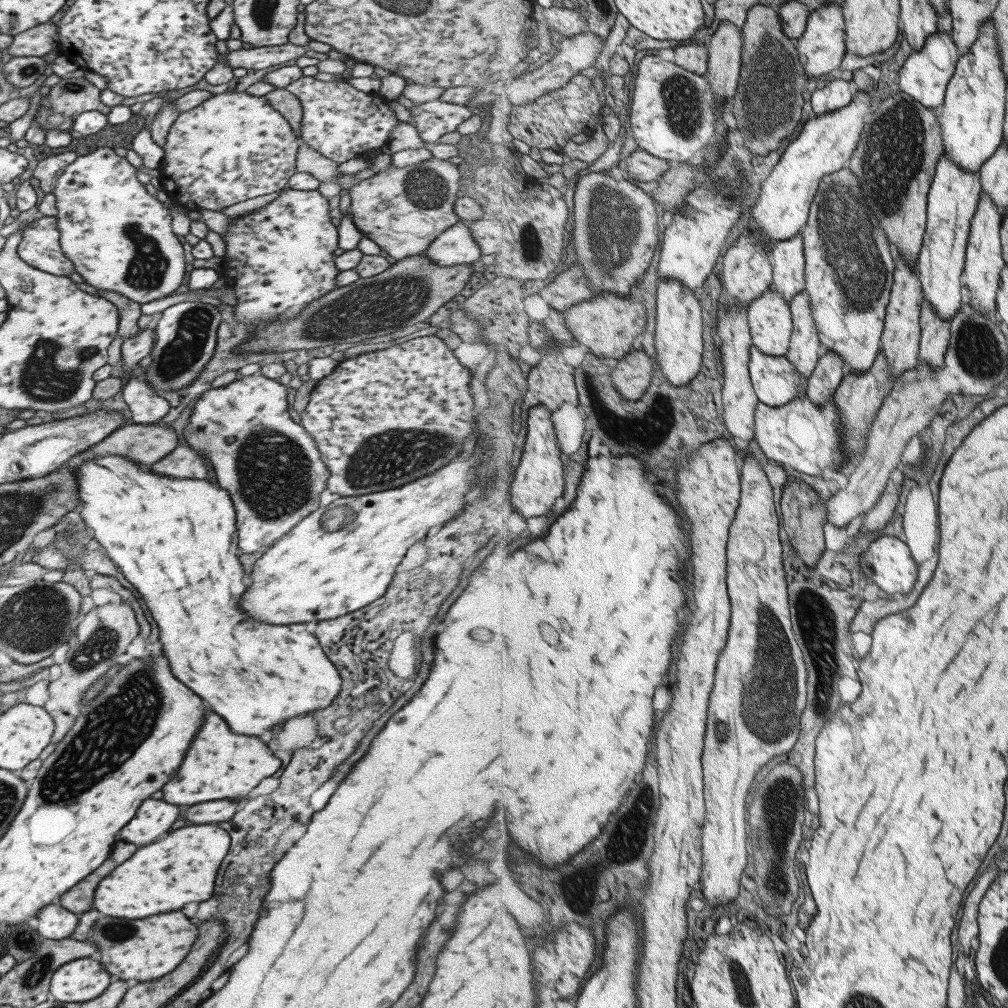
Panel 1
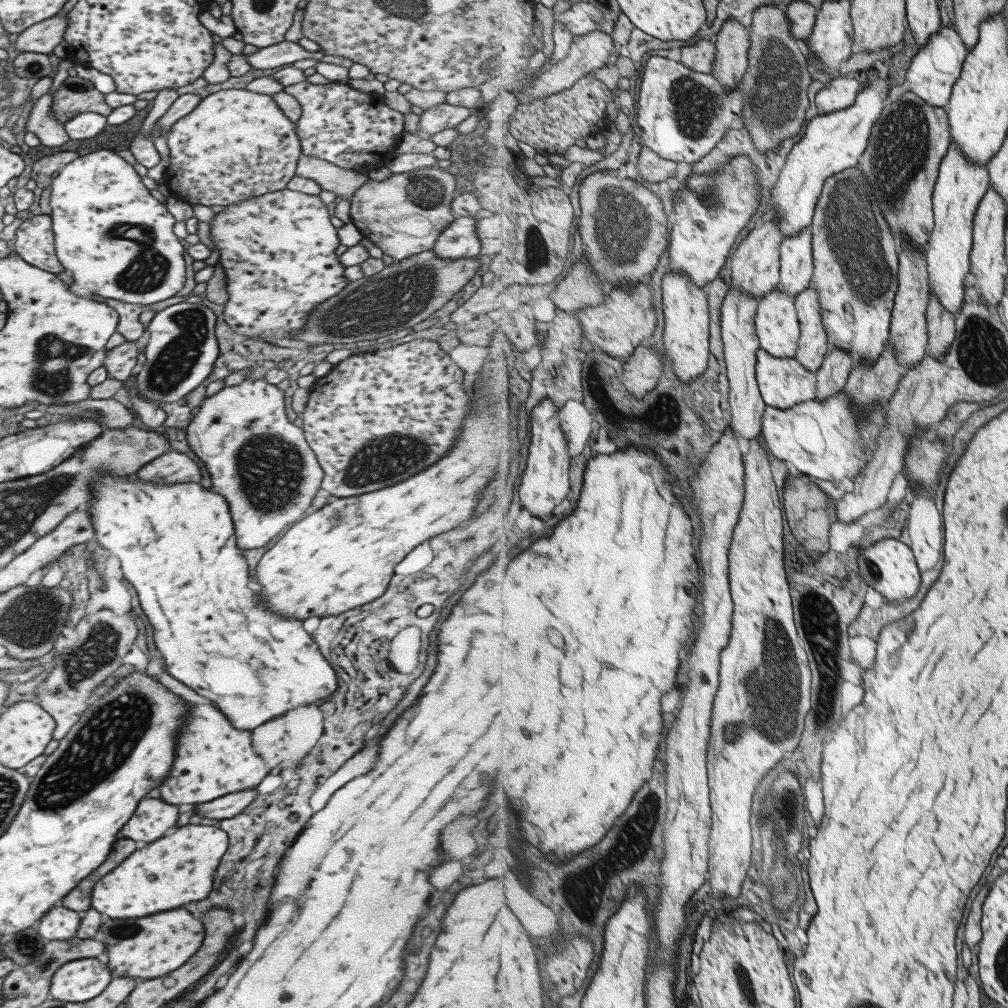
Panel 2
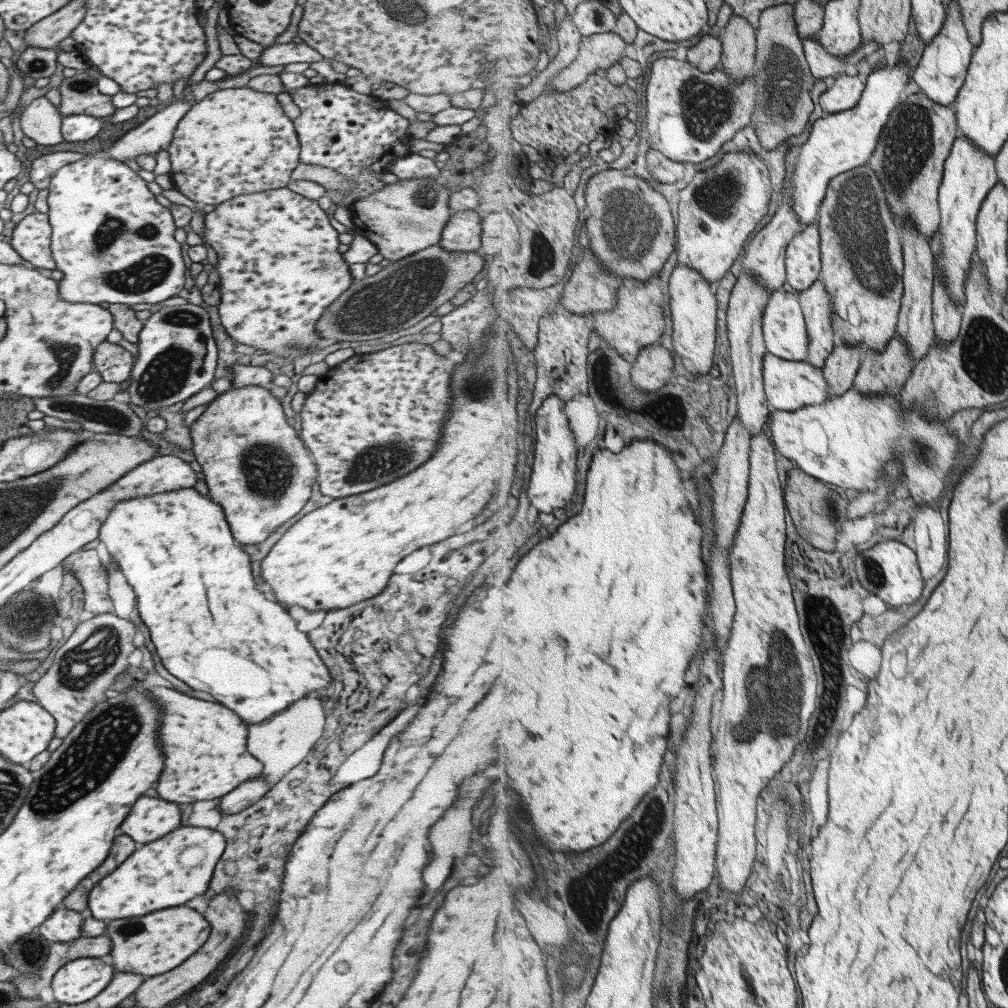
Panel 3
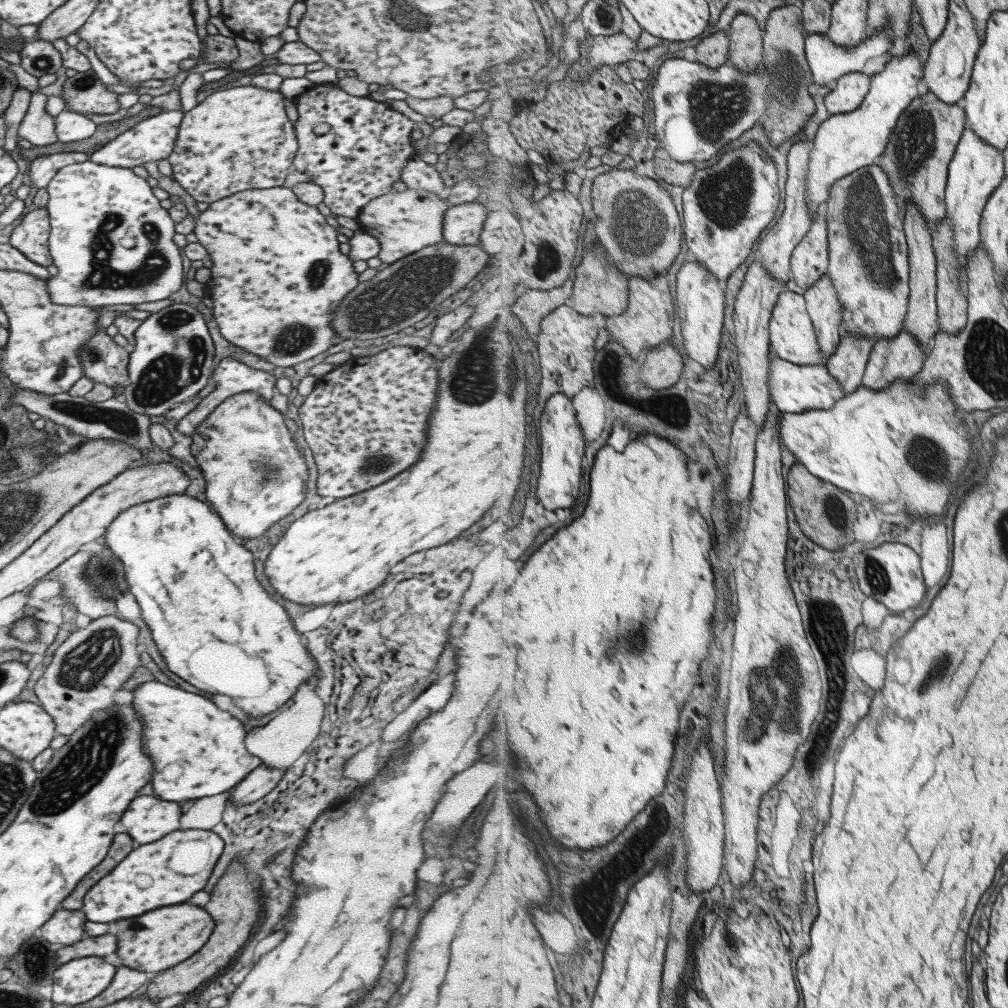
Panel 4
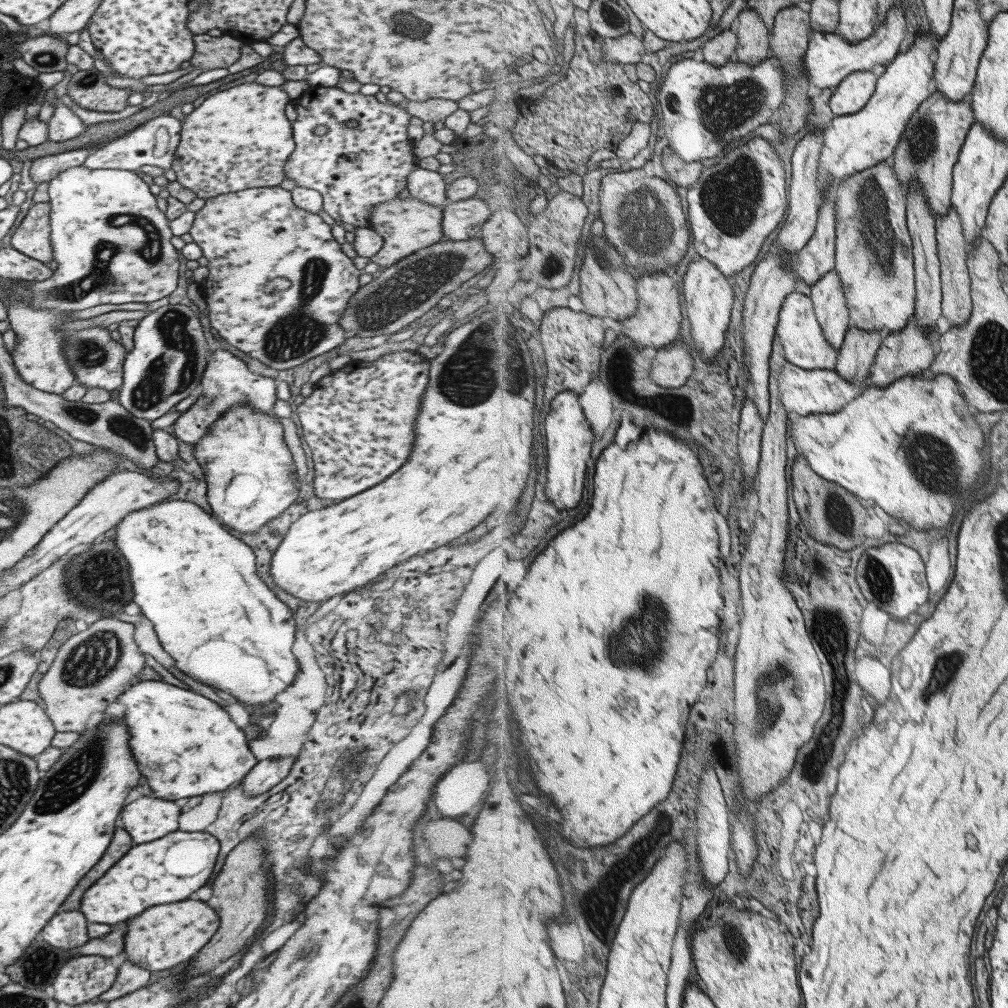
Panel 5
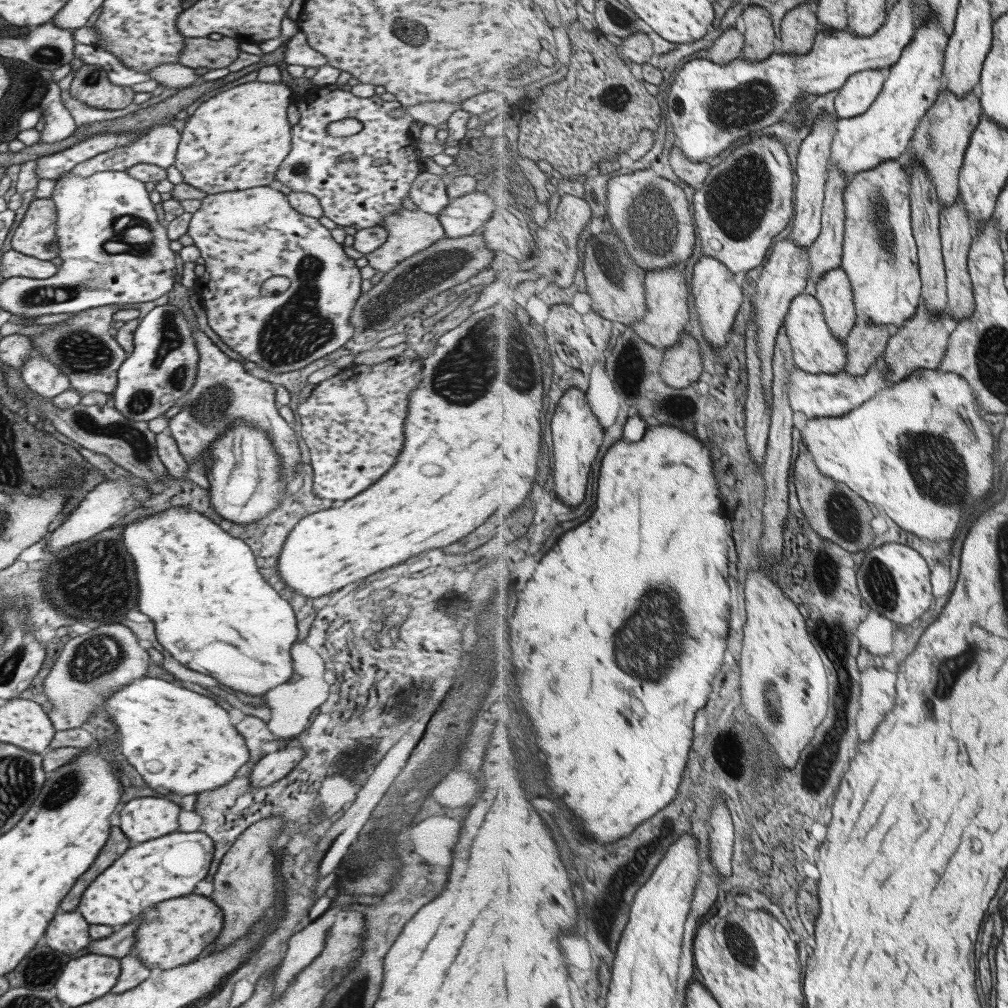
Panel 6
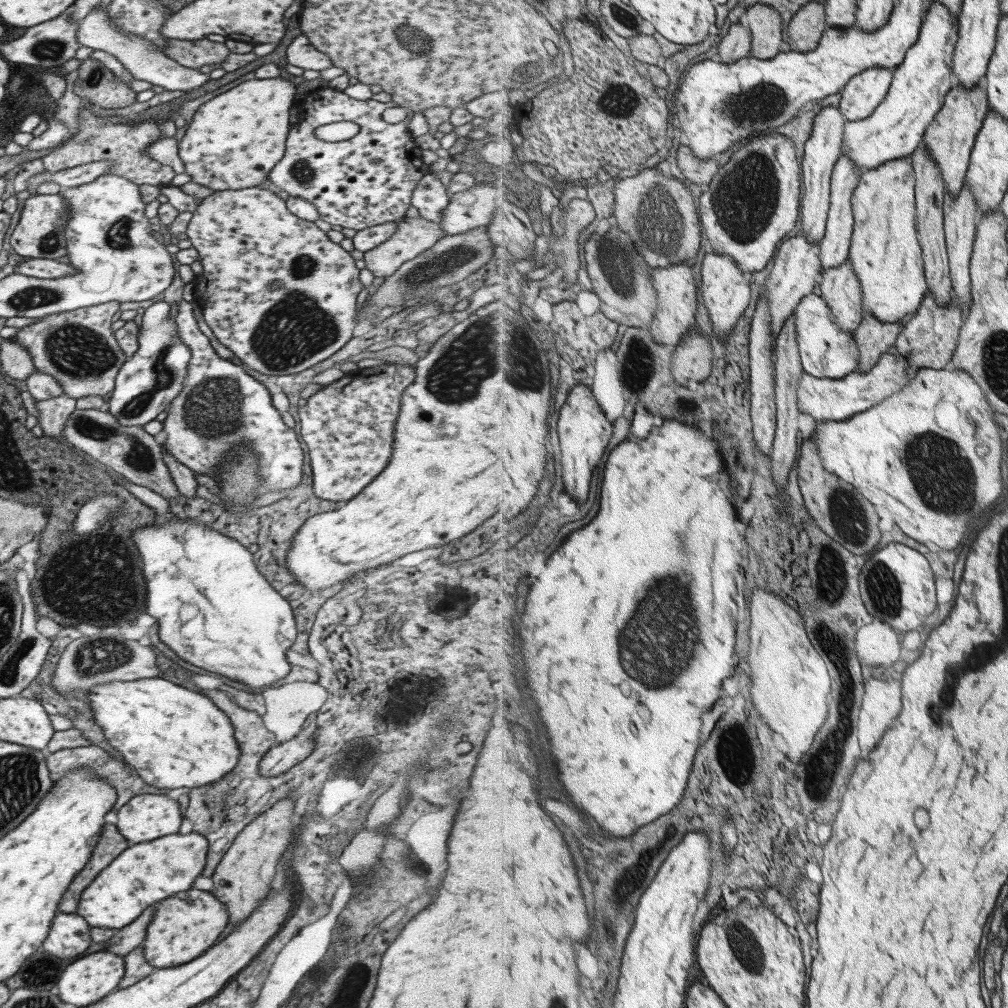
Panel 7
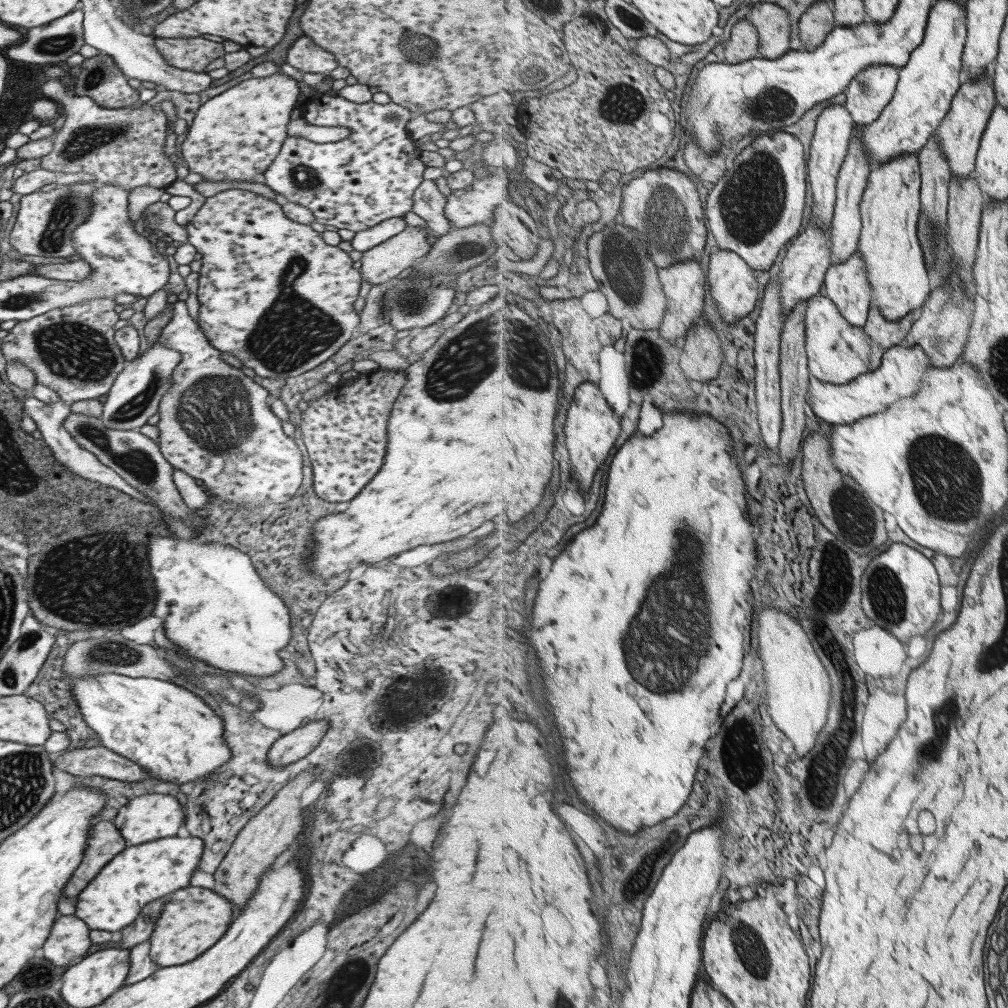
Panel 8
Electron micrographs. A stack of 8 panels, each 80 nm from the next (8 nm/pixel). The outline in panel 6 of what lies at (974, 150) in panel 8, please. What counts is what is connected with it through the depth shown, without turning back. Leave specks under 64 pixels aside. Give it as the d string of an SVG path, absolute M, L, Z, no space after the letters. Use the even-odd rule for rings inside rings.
M946 88L940 92L937 102L921 119L921 124L911 141L910 150L907 150L902 159L905 170L910 169L914 162L923 164L937 188L942 206L955 205L960 199L960 173L964 168L965 154L982 116L982 98L979 94L969 93L958 97Z

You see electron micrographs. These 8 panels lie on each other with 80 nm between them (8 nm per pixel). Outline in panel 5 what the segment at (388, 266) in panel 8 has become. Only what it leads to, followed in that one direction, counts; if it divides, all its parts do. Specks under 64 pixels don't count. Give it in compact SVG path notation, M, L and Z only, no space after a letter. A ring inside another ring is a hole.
M411 196L407 199L395 197L393 200L376 204L369 213L368 227L381 236L391 236L391 238L383 238L384 242L389 242L389 244L383 245L383 248L370 256L369 260L381 268L387 268L416 250L443 240L440 224L442 212L441 206L429 206Z

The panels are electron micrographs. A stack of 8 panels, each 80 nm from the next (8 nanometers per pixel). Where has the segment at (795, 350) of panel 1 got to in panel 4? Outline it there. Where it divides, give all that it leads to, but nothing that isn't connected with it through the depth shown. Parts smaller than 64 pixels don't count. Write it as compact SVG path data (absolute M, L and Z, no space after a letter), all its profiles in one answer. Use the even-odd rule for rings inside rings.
M824 275L803 296L816 326L821 350L830 357L835 354L844 335L844 306L837 296L833 279Z

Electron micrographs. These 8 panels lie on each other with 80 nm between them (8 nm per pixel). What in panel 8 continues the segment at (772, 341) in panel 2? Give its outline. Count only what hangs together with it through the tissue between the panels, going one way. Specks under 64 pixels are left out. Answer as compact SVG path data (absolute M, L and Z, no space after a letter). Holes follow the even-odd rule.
M816 295L807 301L806 337L809 368L823 382L849 384L872 370L872 340L867 331L853 326L831 298Z

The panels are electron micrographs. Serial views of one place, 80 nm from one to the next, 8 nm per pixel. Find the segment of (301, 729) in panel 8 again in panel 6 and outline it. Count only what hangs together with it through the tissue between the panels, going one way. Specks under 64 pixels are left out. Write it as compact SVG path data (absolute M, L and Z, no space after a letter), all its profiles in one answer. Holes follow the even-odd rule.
M301 746L281 747L263 755L249 773L249 782L254 787L270 785L283 778L302 761L304 750Z

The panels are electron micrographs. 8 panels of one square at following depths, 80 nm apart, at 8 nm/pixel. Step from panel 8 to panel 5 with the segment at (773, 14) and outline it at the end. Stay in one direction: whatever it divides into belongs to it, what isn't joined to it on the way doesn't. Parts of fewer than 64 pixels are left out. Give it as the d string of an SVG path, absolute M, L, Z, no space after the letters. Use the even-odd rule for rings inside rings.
M744 9L738 20L739 45L734 59L748 65L758 65L771 56L772 30L755 9Z

